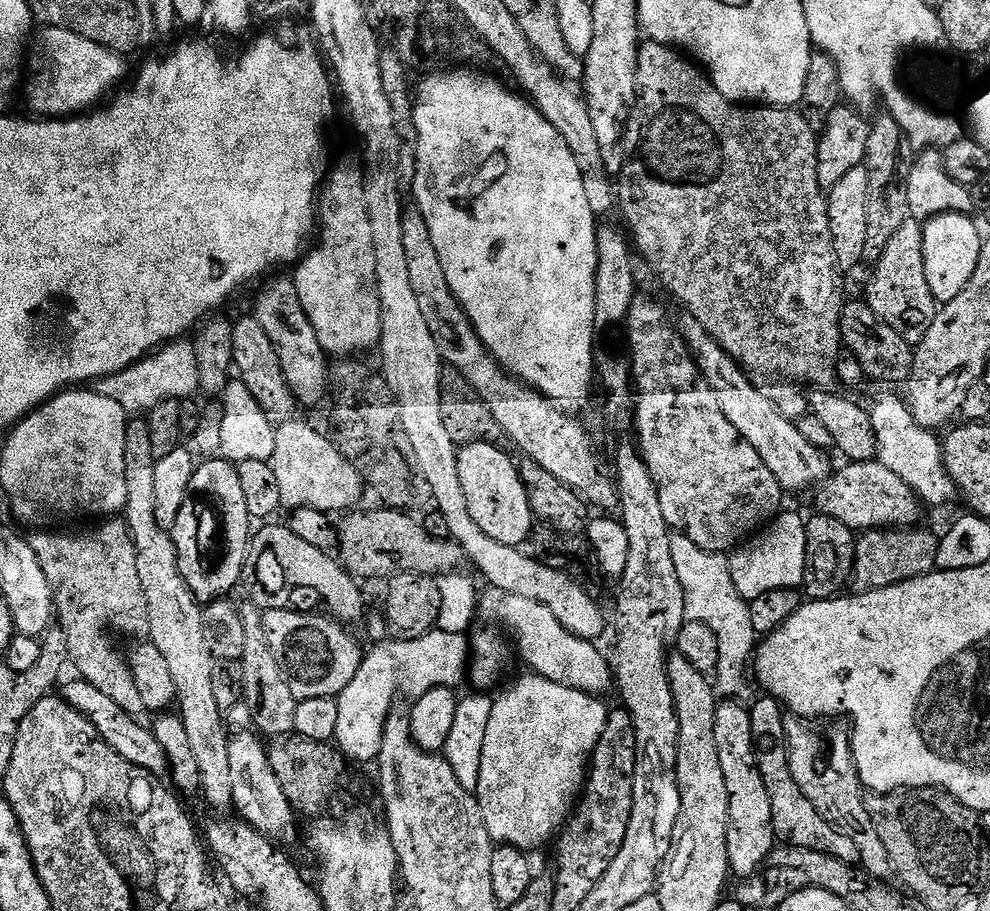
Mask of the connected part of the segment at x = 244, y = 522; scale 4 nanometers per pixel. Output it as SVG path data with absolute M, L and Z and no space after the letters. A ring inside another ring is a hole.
M227 458L208 460L197 467L192 475L191 486L186 499L179 505L176 525L170 531L180 554L180 564L184 569L192 593L201 602L215 601L229 595L231 588L244 576L244 567L250 564L250 541L254 536L254 517L246 498L239 467Z

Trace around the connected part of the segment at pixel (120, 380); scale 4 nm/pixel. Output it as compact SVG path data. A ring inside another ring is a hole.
M186 338L175 340L149 353L116 375L104 376L94 390L103 397L114 398L129 414L144 414L166 400L188 400L201 391L201 370L193 343ZM136 412L136 413L135 413Z

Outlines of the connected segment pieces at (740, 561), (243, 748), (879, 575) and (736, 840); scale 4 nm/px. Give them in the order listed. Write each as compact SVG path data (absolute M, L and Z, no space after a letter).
M786 512L777 515L763 531L753 535L731 557L733 580L744 599L749 602L762 594L770 594L770 590L800 588L809 575L808 526L805 517L800 517L796 512Z
M252 730L237 731L229 741L233 807L241 819L254 825L260 833L281 845L289 846L298 836L298 814L282 790L281 780L274 772L274 766L268 757L268 748L263 743L265 741Z
M924 526L910 528L874 528L865 531L856 542L857 589L873 592L886 586L910 582L919 576L937 571L940 536L927 532Z
M724 698L717 706L717 744L722 762L722 772L728 783L730 796L730 822L728 824L728 867L736 878L755 876L767 865L772 849L777 847L776 826L772 823L772 803L758 763L756 735L752 733L752 714L747 707L740 705L736 698Z

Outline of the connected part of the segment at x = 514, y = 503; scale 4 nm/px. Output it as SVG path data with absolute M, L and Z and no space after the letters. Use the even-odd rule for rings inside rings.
M472 442L467 445L468 448L462 452L462 479L465 489L468 493L468 508L472 511L472 516L494 538L503 544L513 546L523 545L523 540L532 532L532 520L534 513L532 511L532 497L528 494L528 486L522 472L516 469L516 464L492 442Z

